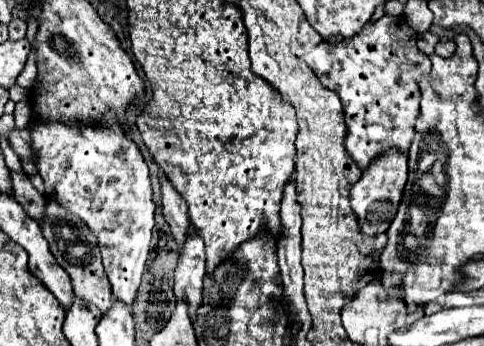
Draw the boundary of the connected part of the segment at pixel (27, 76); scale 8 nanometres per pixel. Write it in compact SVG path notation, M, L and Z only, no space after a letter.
M30 53L30 57L26 61L26 67L22 69L22 75L18 75L18 79L16 79L16 85L24 87L24 89L30 89L34 79L36 79L36 63L34 63L34 53Z

